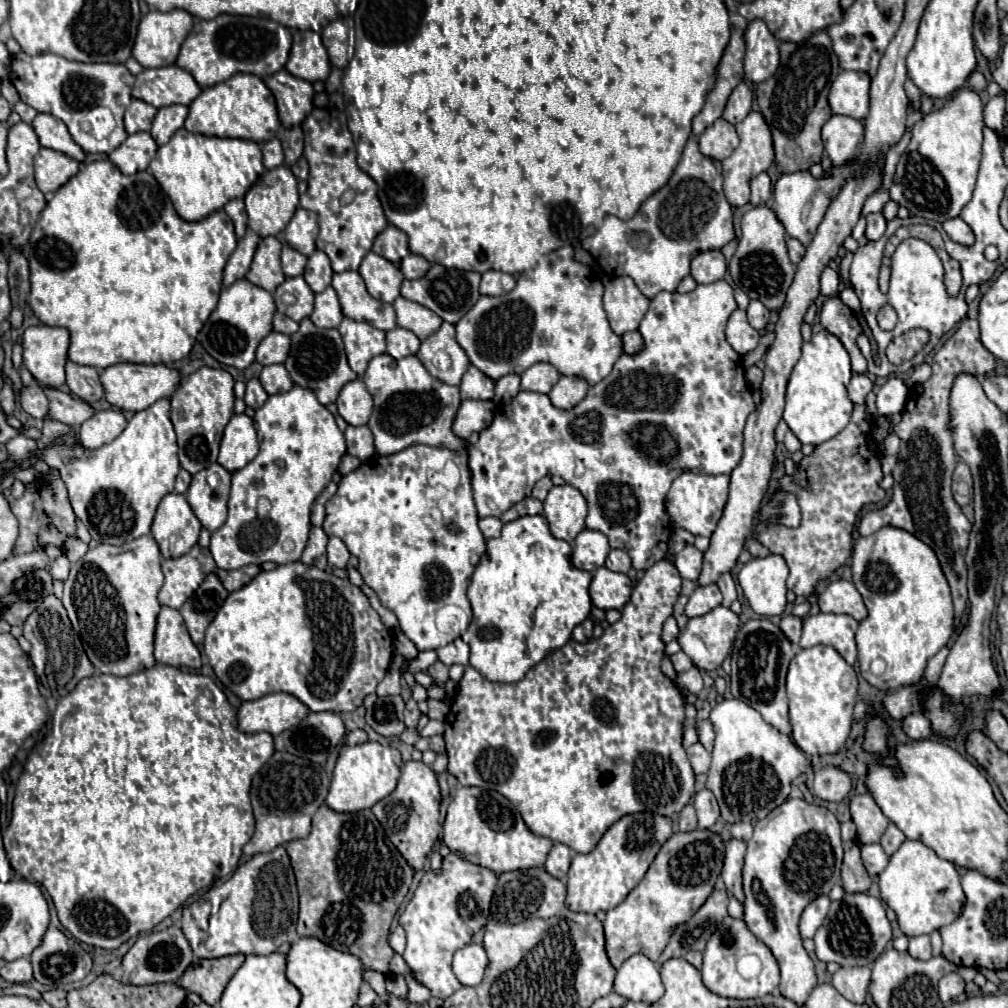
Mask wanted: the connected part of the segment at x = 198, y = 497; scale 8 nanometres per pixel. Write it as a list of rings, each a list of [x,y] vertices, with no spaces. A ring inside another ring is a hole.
[[[212,464],[192,476],[186,500],[206,530],[214,532],[226,522],[228,492],[230,472],[220,464]]]

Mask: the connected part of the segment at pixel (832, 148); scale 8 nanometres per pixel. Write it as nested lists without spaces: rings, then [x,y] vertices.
[[[834,114],[822,126],[824,150],[830,156],[832,164],[844,164],[858,152],[860,140],[864,136],[864,126],[860,120],[850,116]]]

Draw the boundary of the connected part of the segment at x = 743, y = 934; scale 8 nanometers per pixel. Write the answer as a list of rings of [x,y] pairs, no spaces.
[[[728,916],[704,950],[702,980],[708,990],[724,998],[762,998],[778,988],[780,970],[770,948],[760,942],[742,920]]]

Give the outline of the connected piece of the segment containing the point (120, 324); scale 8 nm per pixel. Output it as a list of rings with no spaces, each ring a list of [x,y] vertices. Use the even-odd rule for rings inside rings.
[[[96,160],[84,166],[76,176],[72,176],[62,188],[58,188],[52,196],[52,200],[46,204],[46,208],[40,214],[40,220],[30,236],[30,250],[28,250],[28,262],[30,270],[30,288],[27,303],[34,310],[34,314],[40,318],[40,322],[50,326],[64,326],[70,332],[70,350],[68,358],[76,364],[94,366],[98,370],[108,368],[118,362],[134,362],[134,364],[172,364],[176,360],[182,360],[194,346],[198,332],[202,330],[204,322],[212,314],[212,310],[218,304],[218,296],[222,290],[222,272],[226,266],[226,260],[236,250],[236,234],[234,224],[228,218],[224,210],[218,210],[210,214],[204,220],[198,222],[186,222],[182,220],[170,198],[162,192],[160,184],[154,176],[148,172],[136,172],[132,176],[124,176],[110,160]]]

